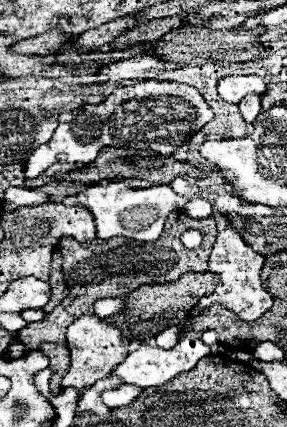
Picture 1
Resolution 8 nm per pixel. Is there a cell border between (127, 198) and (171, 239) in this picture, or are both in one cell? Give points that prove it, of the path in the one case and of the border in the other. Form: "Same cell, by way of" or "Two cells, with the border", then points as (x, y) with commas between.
Two cells, with the border (97, 238), (108, 241), (116, 236), (126, 236), (144, 242), (155, 242), (163, 234), (167, 217), (173, 211), (183, 210)

